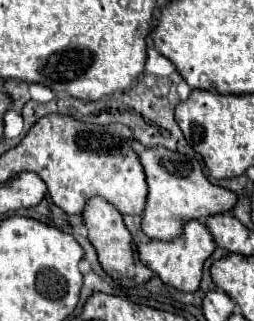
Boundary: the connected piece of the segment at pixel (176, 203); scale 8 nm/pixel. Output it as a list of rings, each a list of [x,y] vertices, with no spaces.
[[[147,148],[139,152],[141,164],[145,168],[149,196],[143,210],[143,232],[151,240],[175,240],[183,234],[183,224],[189,220],[205,222],[209,216],[231,212],[237,204],[237,196],[231,190],[215,186],[203,174],[201,162],[181,152],[171,152],[167,148]]]

